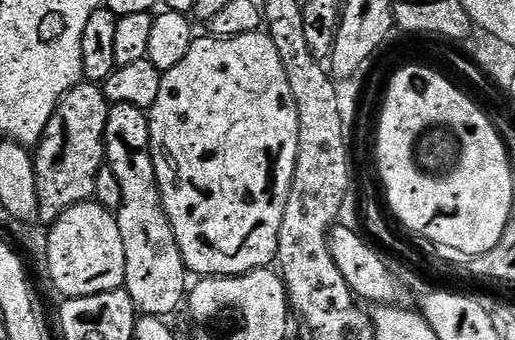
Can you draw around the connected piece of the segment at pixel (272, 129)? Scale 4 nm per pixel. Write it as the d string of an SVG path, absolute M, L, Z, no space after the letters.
M258 30L226 40L219 40L208 34L202 36L202 40L201 37L194 39L191 50L187 50L187 58L183 58L179 66L162 75L159 98L155 98L155 106L147 109L151 130L149 153L155 166L155 178L163 210L171 222L171 230L175 234L175 242L179 246L186 269L190 273L198 272L196 275L201 278L242 276L254 272L256 268L270 267L277 259L279 226L283 222L283 210L287 206L291 178L295 174L295 158L299 150L299 114L295 110L295 98L291 98L291 85L287 82L287 74L283 74L283 62L279 62L279 50L275 50L275 42L271 42L271 38L264 31Z

